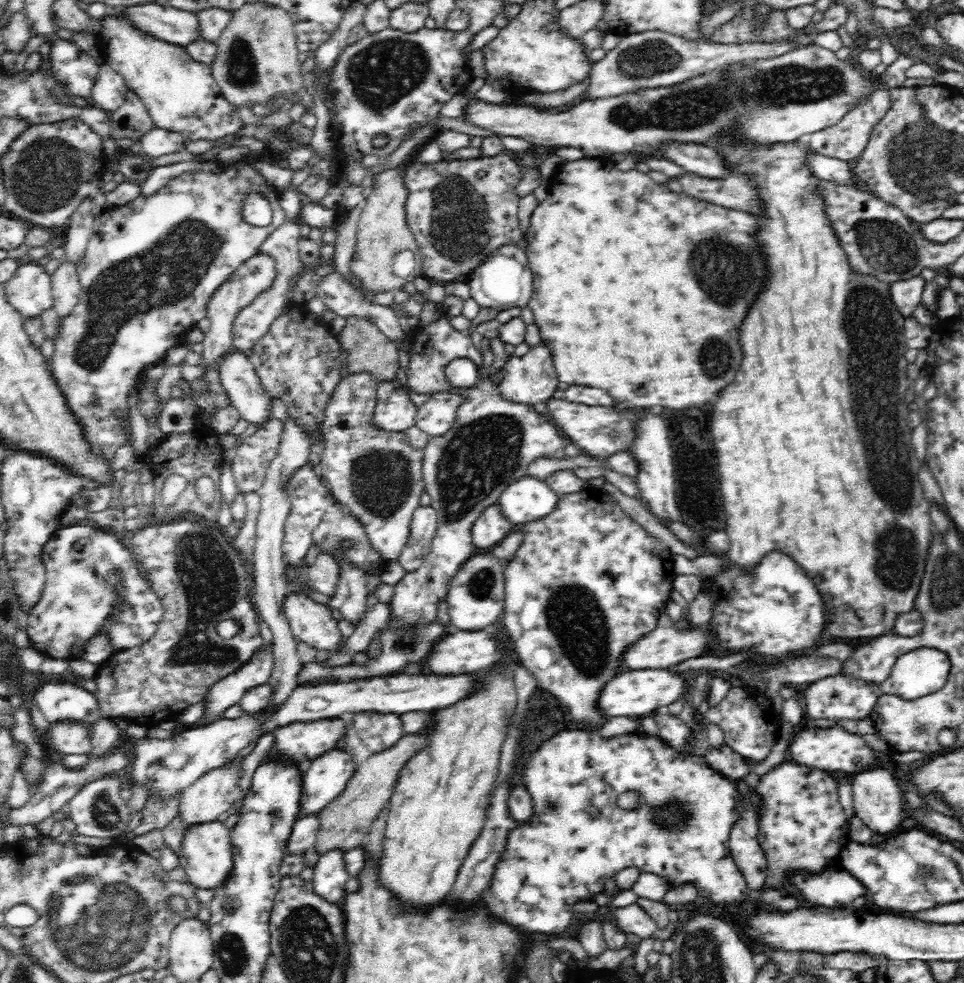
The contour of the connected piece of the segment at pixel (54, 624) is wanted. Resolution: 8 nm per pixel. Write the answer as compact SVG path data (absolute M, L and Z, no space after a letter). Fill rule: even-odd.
M60 526L55 534L44 544L43 552L41 553L41 563L45 567L45 588L40 598L40 601L32 606L27 612L28 626L26 626L26 633L30 637L32 646L43 653L45 656L52 658L67 659L73 661L82 658L87 646L87 642L96 638L96 636L105 636L108 639L108 643L112 645L114 651L123 651L124 649L139 647L141 644L148 642L148 640L154 637L157 628L161 624L161 618L164 615L164 607L161 604L160 598L152 591L152 585L147 580L143 570L141 569L140 563L136 561L134 552L128 549L126 544L120 542L120 538L116 538L114 534L108 534L108 532L100 532L92 526ZM114 573L118 573L121 576L121 580L118 585L112 585L108 578L114 576Z

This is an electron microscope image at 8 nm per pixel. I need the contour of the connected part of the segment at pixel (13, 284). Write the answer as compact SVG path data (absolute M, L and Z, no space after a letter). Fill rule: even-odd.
M37 262L20 265L4 283L8 303L22 319L34 319L53 306L50 275Z

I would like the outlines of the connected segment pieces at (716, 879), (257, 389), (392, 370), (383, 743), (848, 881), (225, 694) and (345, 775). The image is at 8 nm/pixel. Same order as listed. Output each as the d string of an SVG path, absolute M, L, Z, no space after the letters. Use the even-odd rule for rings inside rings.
M560 732L554 740L546 740L538 750L534 750L526 762L522 764L520 770L522 782L526 786L526 791L530 792L532 802L534 802L534 814L527 822L517 822L516 828L508 834L508 841L504 844L504 852L500 854L500 860L496 862L494 874L490 878L490 884L484 894L484 902L492 916L498 922L510 924L514 929L524 932L543 932L544 934L560 934L564 932L568 925L574 923L578 918L575 917L573 906L579 901L592 901L598 894L604 890L604 883L614 877L616 872L632 864L640 867L640 872L646 870L654 874L663 876L667 882L676 886L684 882L693 882L699 889L699 896L707 898L710 901L720 902L740 902L746 900L749 887L746 879L732 861L732 855L728 854L727 843L730 830L734 820L738 820L738 814L742 812L742 803L740 795L736 791L736 783L733 779L726 778L716 772L708 764L705 756L692 756L686 753L679 753L676 749L666 745L664 741L656 737L646 737L642 733L628 733L619 737L609 738L608 740L600 737L596 732ZM626 790L637 790L641 799L640 806L636 810L626 810L617 805L617 798L626 792Z
M236 346L231 347L236 348L236 352L228 350L216 366L220 386L241 418L257 424L259 428L272 418L272 398L267 396L248 356Z
M358 317L346 319L344 328L334 334L341 348L348 353L348 363L345 373L371 372L379 382L395 380L396 371L399 368L399 351L396 344L391 341L374 323Z
M354 713L353 727L368 750L375 753L392 748L405 735L402 719L394 713Z
M828 867L815 875L800 873L791 878L810 905L828 908L851 906L855 898L866 896L865 886L848 871L838 867Z
M273 641L260 646L255 655L238 671L212 686L204 702L206 709L202 717L205 717L205 721L197 726L220 720L228 708L241 702L248 690L269 682L272 664L274 664L272 646L274 646Z
M330 749L312 760L303 776L300 817L318 812L330 804L354 774L354 758L345 750Z

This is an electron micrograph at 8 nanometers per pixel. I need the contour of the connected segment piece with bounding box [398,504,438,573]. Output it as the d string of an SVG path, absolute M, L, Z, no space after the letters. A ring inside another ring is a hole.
M432 505L419 506L411 520L411 531L406 547L398 561L407 573L414 572L423 564L424 556L431 550L432 538L436 534L438 515Z

